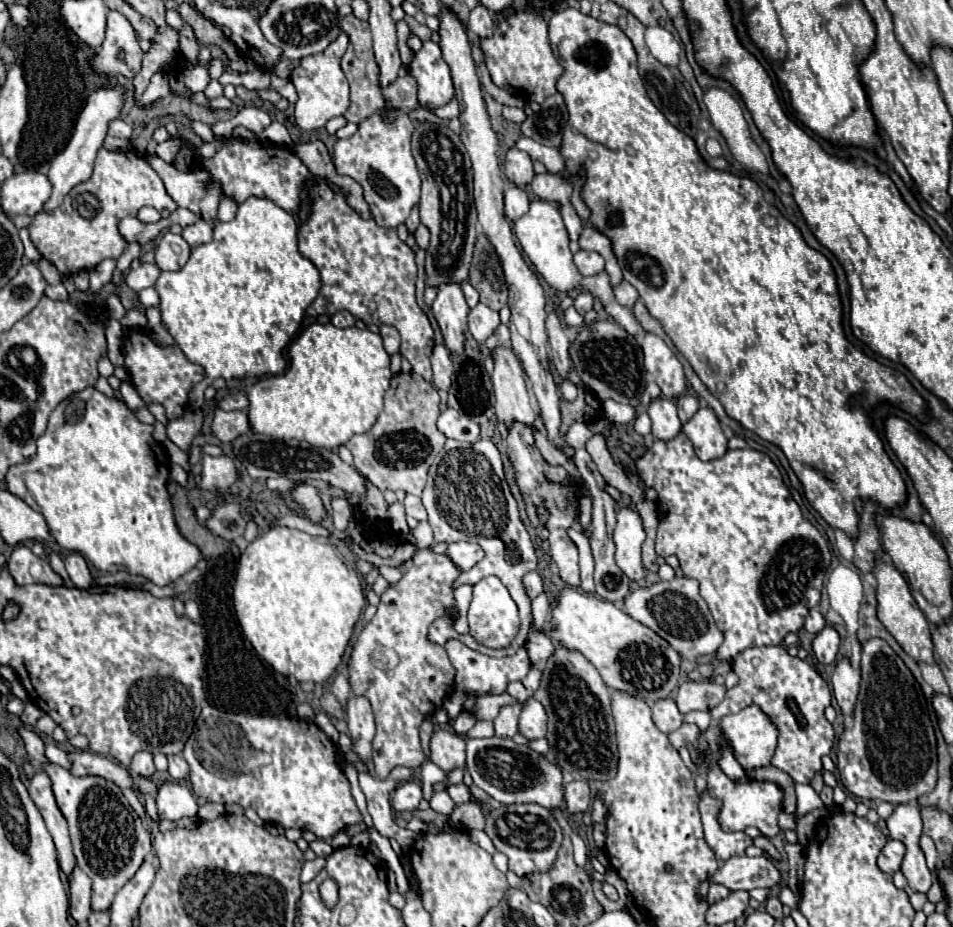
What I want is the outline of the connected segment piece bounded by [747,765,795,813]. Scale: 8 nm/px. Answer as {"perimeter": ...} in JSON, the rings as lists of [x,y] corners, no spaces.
{"perimeter":[[[773,765],[767,767],[757,767],[757,769],[749,769],[747,777],[751,779],[759,779],[759,781],[775,781],[783,791],[785,791],[785,801],[783,801],[783,809],[787,813],[795,811],[795,783],[791,781],[791,777],[787,777],[787,773],[783,773],[781,769],[775,769]]]}

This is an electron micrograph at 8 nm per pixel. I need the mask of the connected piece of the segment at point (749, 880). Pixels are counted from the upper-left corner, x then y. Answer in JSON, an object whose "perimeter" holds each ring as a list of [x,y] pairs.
{"perimeter":[[[769,855],[731,857],[725,863],[721,863],[715,875],[711,875],[711,881],[721,883],[731,891],[737,891],[737,889],[751,891],[755,887],[773,887],[779,883],[779,879],[781,879],[781,871]]]}

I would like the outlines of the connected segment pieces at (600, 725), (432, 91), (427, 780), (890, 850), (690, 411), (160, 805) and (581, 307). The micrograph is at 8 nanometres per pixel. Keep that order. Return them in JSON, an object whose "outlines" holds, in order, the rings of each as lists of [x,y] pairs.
{"outlines":[[[[557,647],[543,665],[541,687],[533,695],[543,703],[549,717],[547,739],[555,753],[555,761],[563,771],[575,773],[587,781],[609,781],[617,773],[617,741],[611,717],[611,693],[599,671],[583,657],[583,653]]],[[[425,41],[423,49],[415,53],[409,65],[409,73],[419,87],[419,103],[425,109],[441,107],[453,99],[453,81],[447,63],[441,57],[441,49],[433,41]]],[[[427,759],[427,761],[421,765],[423,797],[425,797],[425,799],[431,799],[431,795],[433,795],[433,785],[435,785],[435,783],[439,783],[439,781],[443,781],[443,779],[445,779],[445,773],[441,771],[441,767]]],[[[889,839],[887,845],[879,853],[879,859],[877,859],[879,869],[883,873],[889,873],[889,875],[897,873],[899,871],[899,865],[901,865],[901,859],[903,859],[903,853],[905,853],[905,845],[901,841]]],[[[683,395],[683,397],[679,397],[677,399],[677,411],[679,411],[679,419],[681,419],[681,423],[687,423],[693,415],[695,415],[695,411],[699,409],[699,401],[697,401],[697,397],[691,397],[691,395]]],[[[165,783],[161,785],[157,793],[157,809],[161,819],[179,821],[183,817],[197,817],[197,803],[195,795],[177,783]]],[[[579,293],[575,297],[575,303],[573,305],[575,305],[575,309],[577,309],[579,315],[585,315],[587,311],[593,309],[593,297],[591,297],[591,293]]]]}

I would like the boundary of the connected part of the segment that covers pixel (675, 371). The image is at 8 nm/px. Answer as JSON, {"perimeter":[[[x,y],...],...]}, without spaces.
{"perimeter":[[[645,333],[641,349],[644,355],[644,370],[659,385],[661,393],[667,399],[685,393],[683,365],[673,355],[673,351],[663,343],[663,339],[653,333]]]}

